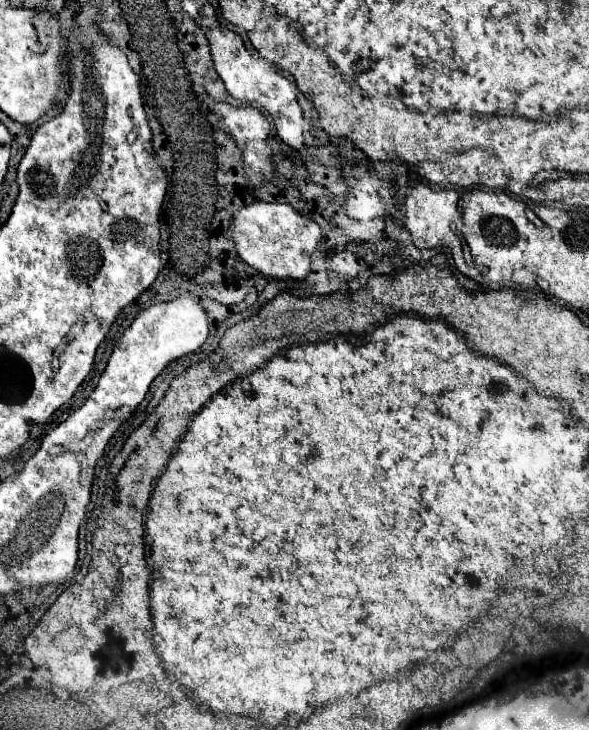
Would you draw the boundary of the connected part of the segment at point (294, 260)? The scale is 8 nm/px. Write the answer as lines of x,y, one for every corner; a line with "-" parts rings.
254,202
234,214
230,220
230,236
234,240
236,254
260,274
272,280
304,280
310,272
312,252
316,250
322,232
316,222
308,220
288,204

